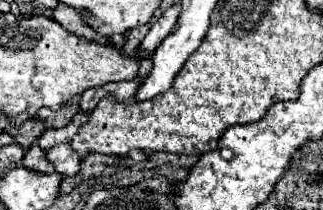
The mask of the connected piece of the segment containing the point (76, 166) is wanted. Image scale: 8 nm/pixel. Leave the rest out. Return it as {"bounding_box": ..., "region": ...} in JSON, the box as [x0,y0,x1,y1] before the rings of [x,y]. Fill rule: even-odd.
{"bounding_box":[46,144,80,176],"region":[[[58,144],[48,150],[46,160],[54,164],[54,170],[60,176],[72,176],[80,170],[80,158],[72,152],[70,144]]]}

